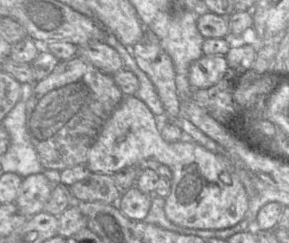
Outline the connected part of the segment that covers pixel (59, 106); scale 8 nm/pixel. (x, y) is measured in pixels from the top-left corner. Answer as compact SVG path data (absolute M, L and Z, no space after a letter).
M80 56L60 61L51 74L36 81L26 102L26 130L43 167L64 170L87 163L91 146L124 97L112 75Z

